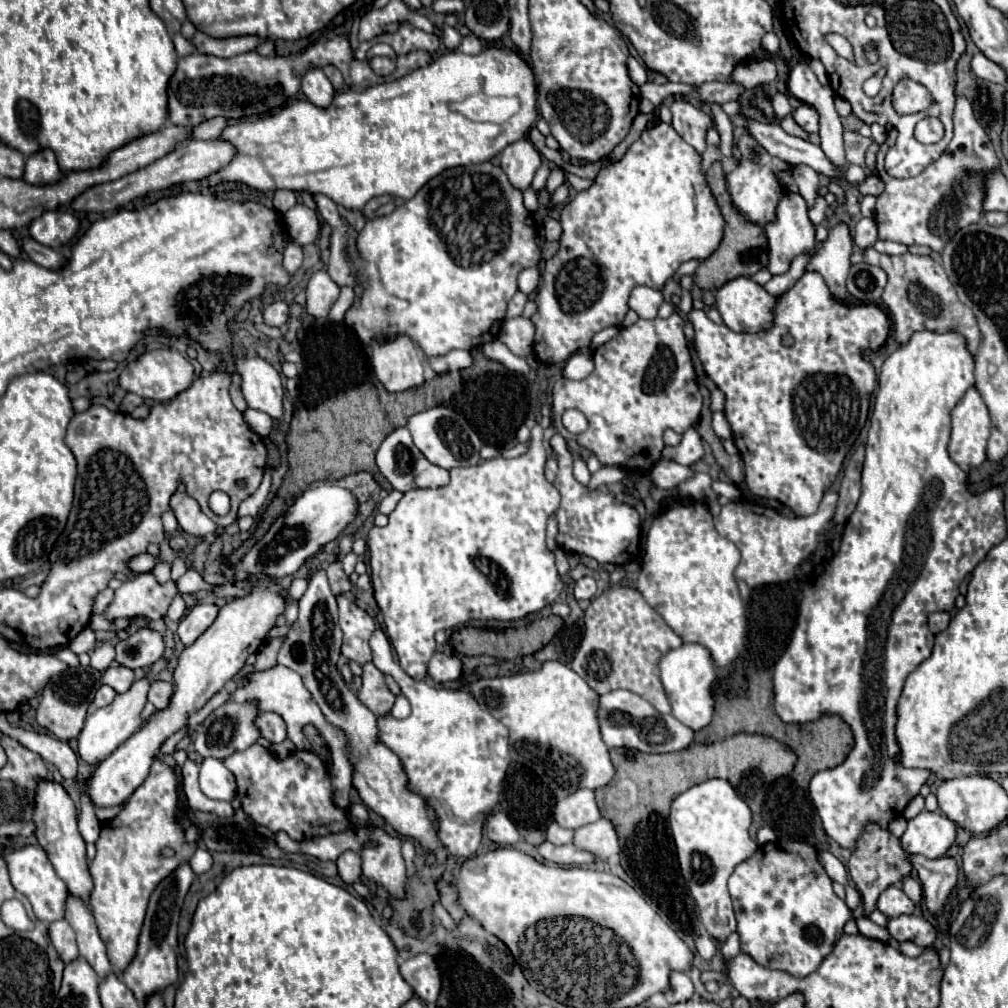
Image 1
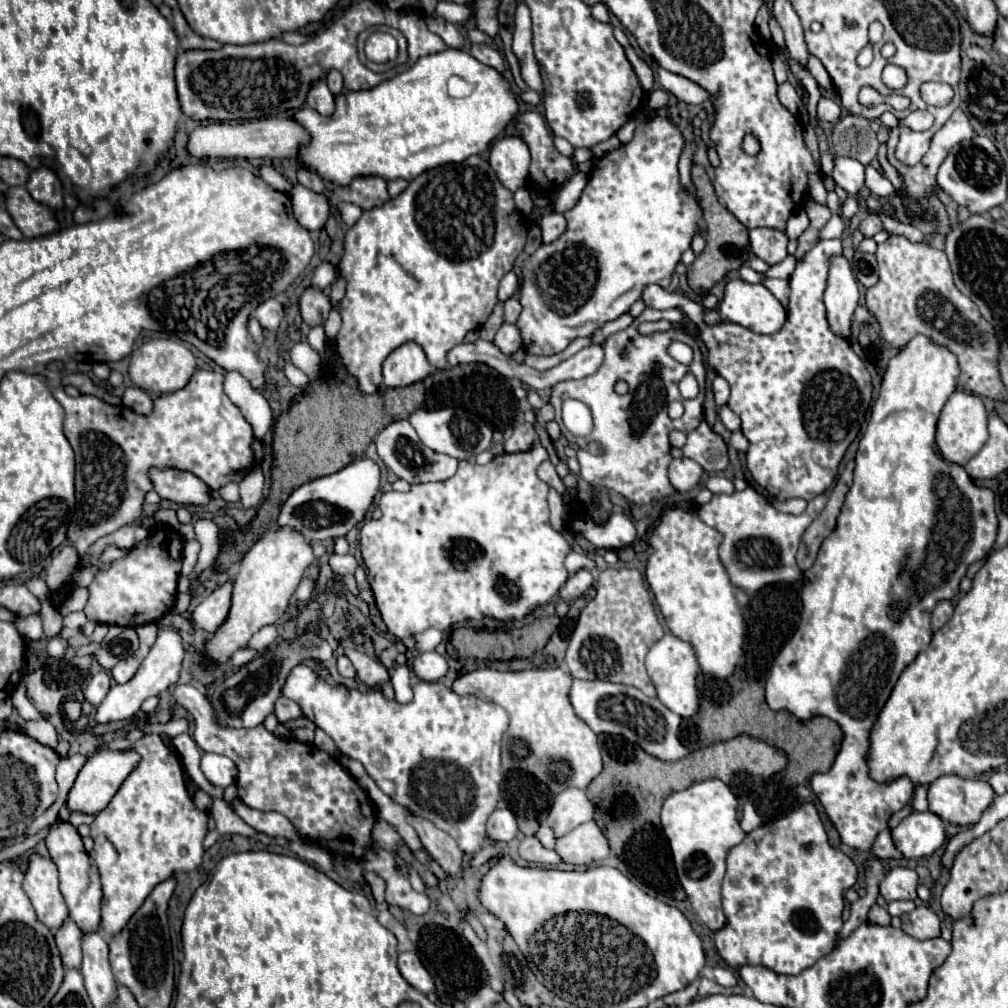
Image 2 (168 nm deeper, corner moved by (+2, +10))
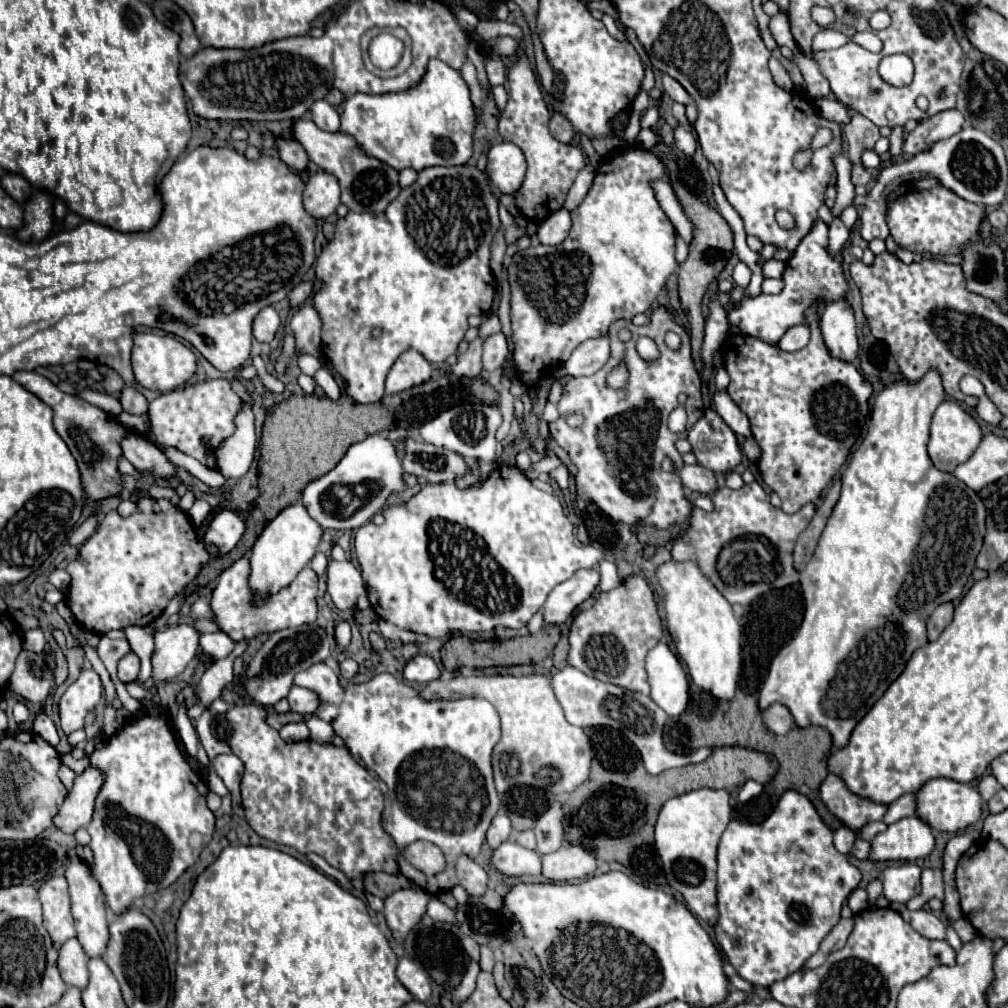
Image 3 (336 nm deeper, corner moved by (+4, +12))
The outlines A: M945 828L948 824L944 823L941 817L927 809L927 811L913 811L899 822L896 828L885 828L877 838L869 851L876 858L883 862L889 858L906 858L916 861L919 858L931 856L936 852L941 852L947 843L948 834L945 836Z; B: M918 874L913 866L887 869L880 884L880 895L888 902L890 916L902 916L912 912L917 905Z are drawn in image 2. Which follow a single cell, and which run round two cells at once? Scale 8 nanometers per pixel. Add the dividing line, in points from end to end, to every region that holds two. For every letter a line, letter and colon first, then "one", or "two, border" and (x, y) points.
A: two, border (892, 828), (890, 830), (892, 841), (903, 857)
B: two, border (916, 902), (913, 900), (894, 900), (888, 903)

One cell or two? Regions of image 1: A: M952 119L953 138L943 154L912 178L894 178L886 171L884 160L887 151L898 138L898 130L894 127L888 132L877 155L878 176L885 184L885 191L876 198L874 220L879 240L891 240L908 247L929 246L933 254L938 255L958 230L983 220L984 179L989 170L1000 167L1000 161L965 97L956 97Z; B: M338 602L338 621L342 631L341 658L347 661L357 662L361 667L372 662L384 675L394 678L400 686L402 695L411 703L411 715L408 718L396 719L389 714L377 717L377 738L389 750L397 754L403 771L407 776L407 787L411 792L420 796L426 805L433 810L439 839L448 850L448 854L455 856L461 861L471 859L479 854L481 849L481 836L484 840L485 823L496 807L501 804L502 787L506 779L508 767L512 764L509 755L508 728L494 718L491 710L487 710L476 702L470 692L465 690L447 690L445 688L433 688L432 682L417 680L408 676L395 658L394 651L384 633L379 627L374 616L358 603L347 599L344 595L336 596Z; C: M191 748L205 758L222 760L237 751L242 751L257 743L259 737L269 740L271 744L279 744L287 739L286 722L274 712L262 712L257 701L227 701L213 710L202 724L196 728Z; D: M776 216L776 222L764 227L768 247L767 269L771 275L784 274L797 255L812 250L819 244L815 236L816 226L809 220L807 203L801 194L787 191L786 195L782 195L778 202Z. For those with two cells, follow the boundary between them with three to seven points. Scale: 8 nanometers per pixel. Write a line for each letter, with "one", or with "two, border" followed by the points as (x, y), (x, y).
A: one
B: two, border (378, 625), (370, 635), (368, 642), (372, 661)
C: two, border (263, 712), (255, 718), (255, 725), (261, 736)
D: one

